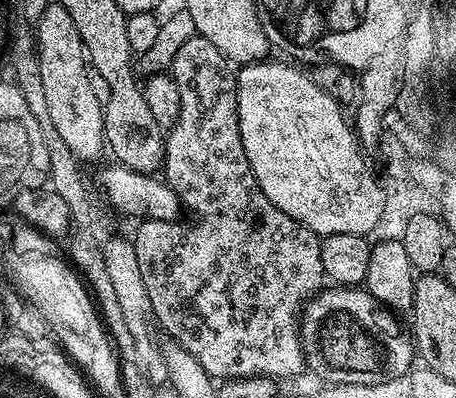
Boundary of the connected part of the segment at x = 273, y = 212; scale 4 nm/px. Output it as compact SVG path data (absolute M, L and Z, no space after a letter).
M194 35L188 42L183 43L182 48L170 65L170 74L178 82L178 95L182 97L182 110L178 114L178 122L174 122L172 128L167 129L164 136L164 163L162 165L163 179L174 190L181 205L192 211L192 224L177 222L174 220L145 220L139 225L134 243L137 252L138 269L142 283L145 286L146 304L152 307L156 320L169 332L171 339L180 344L182 350L188 351L197 359L198 365L213 381L223 382L234 379L250 379L252 376L268 377L272 381L282 382L287 376L296 376L300 371L305 371L304 346L300 342L300 317L302 309L317 292L325 287L326 277L322 266L322 250L320 249L321 237L310 231L302 222L290 218L278 206L266 198L266 194L258 186L254 174L250 170L250 162L246 158L246 150L242 146L242 134L240 123L236 113L236 78L234 68L221 50L208 42L206 38Z

